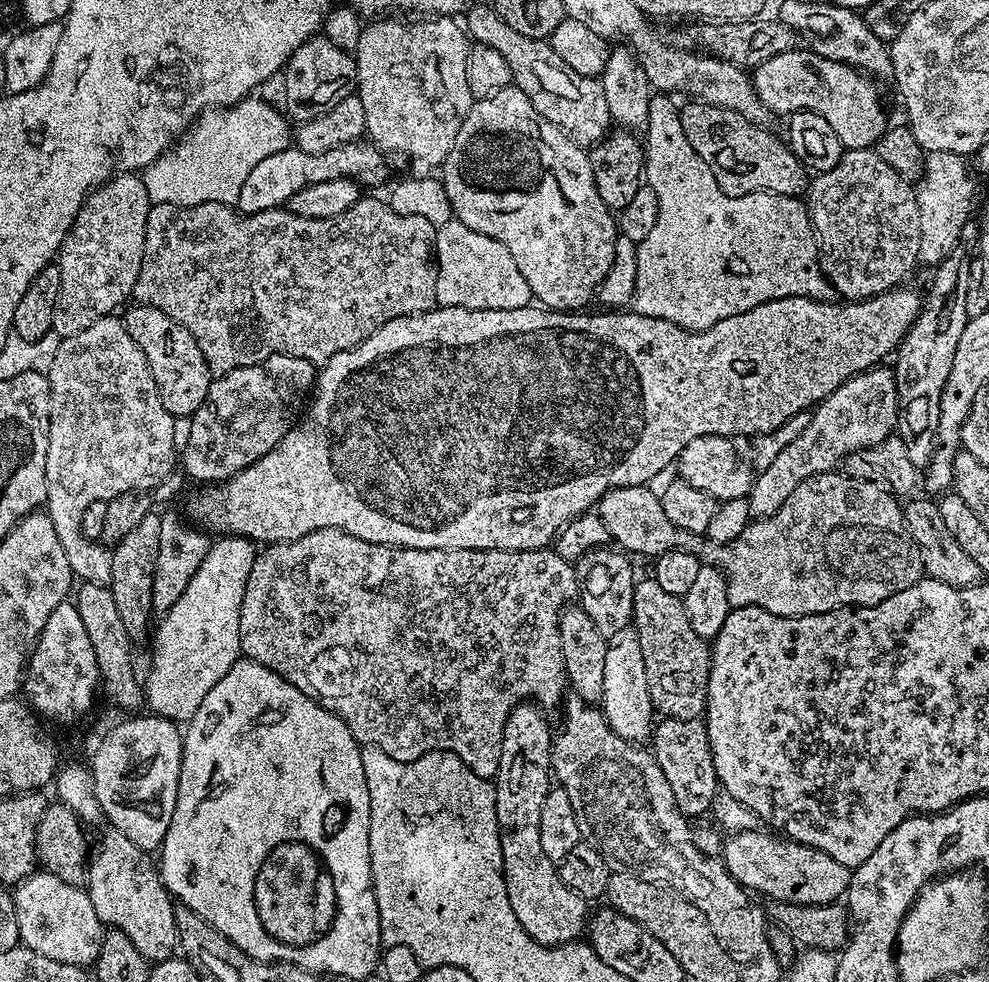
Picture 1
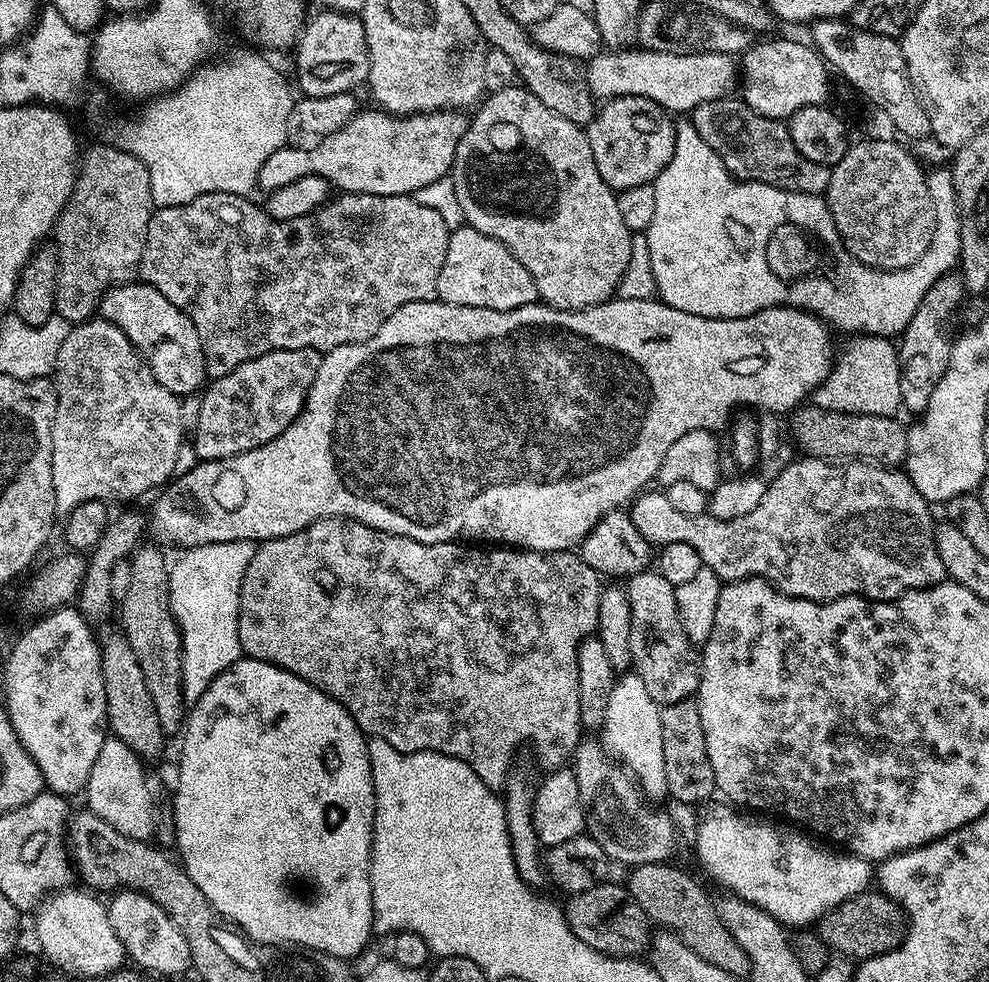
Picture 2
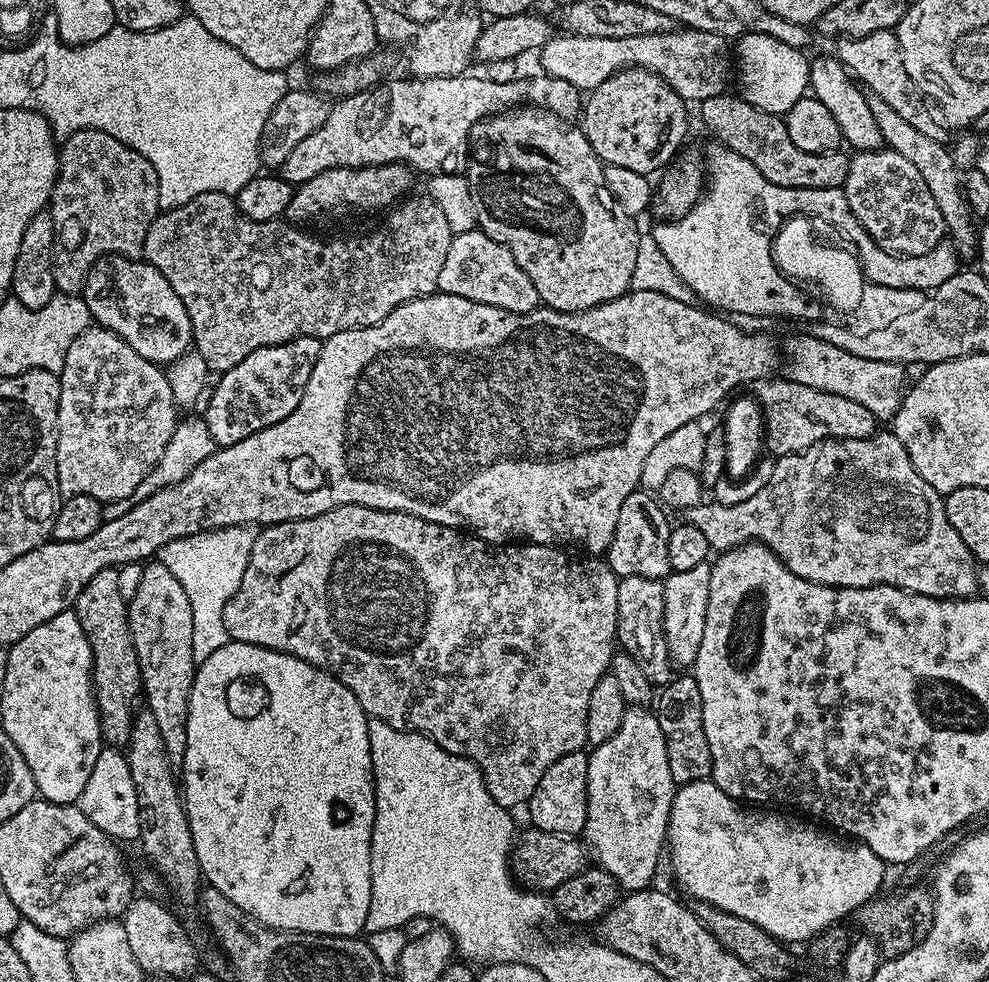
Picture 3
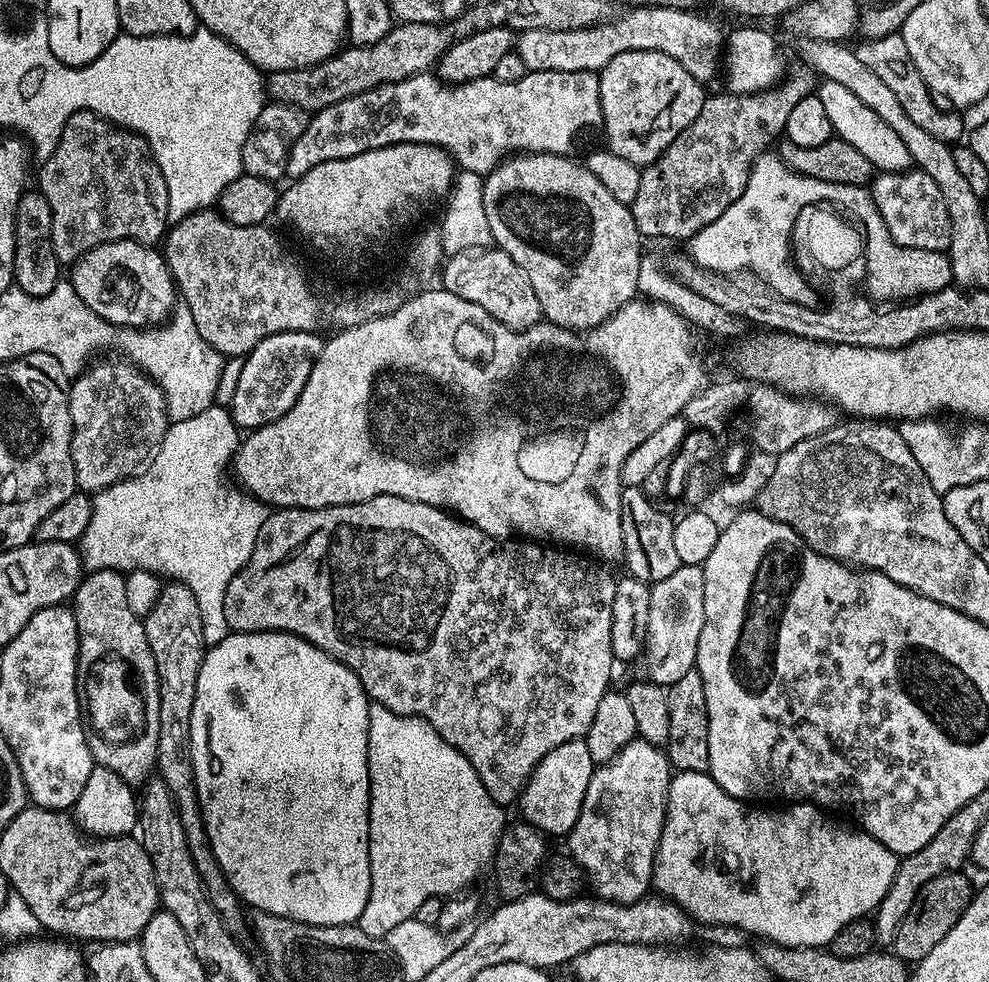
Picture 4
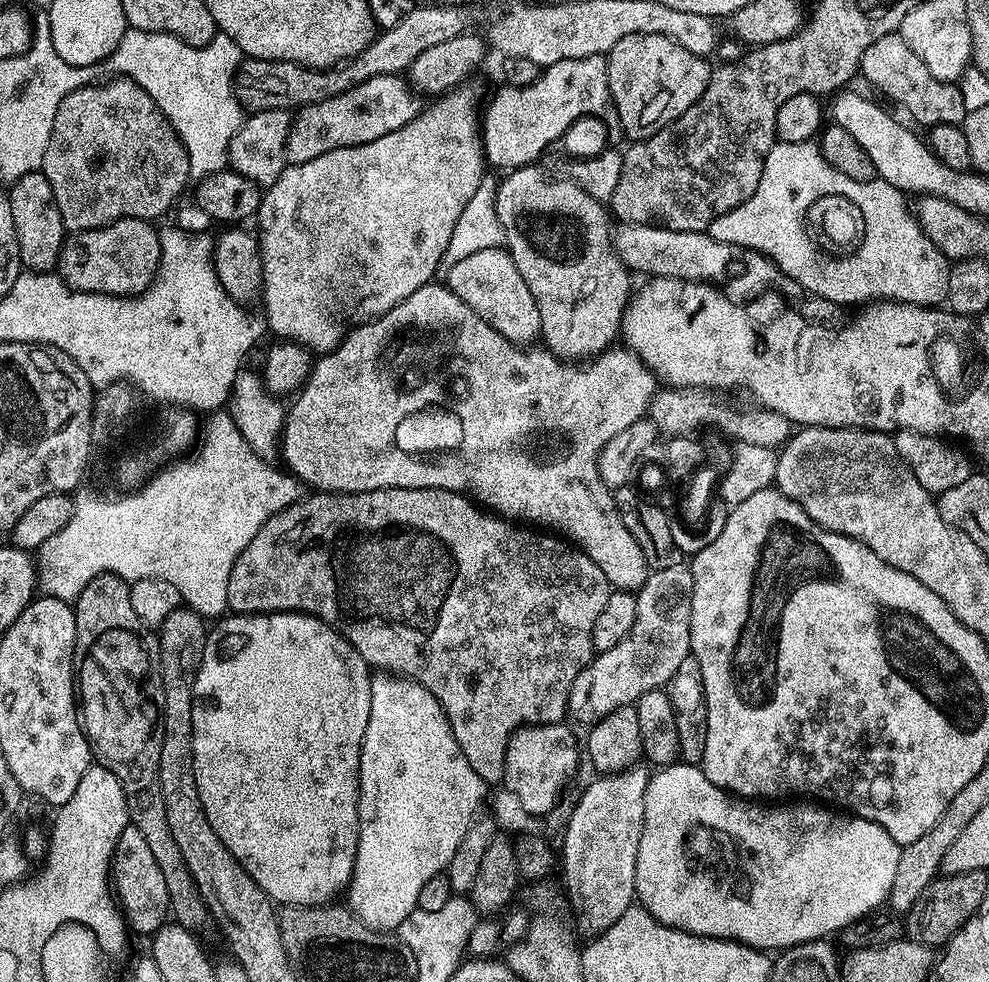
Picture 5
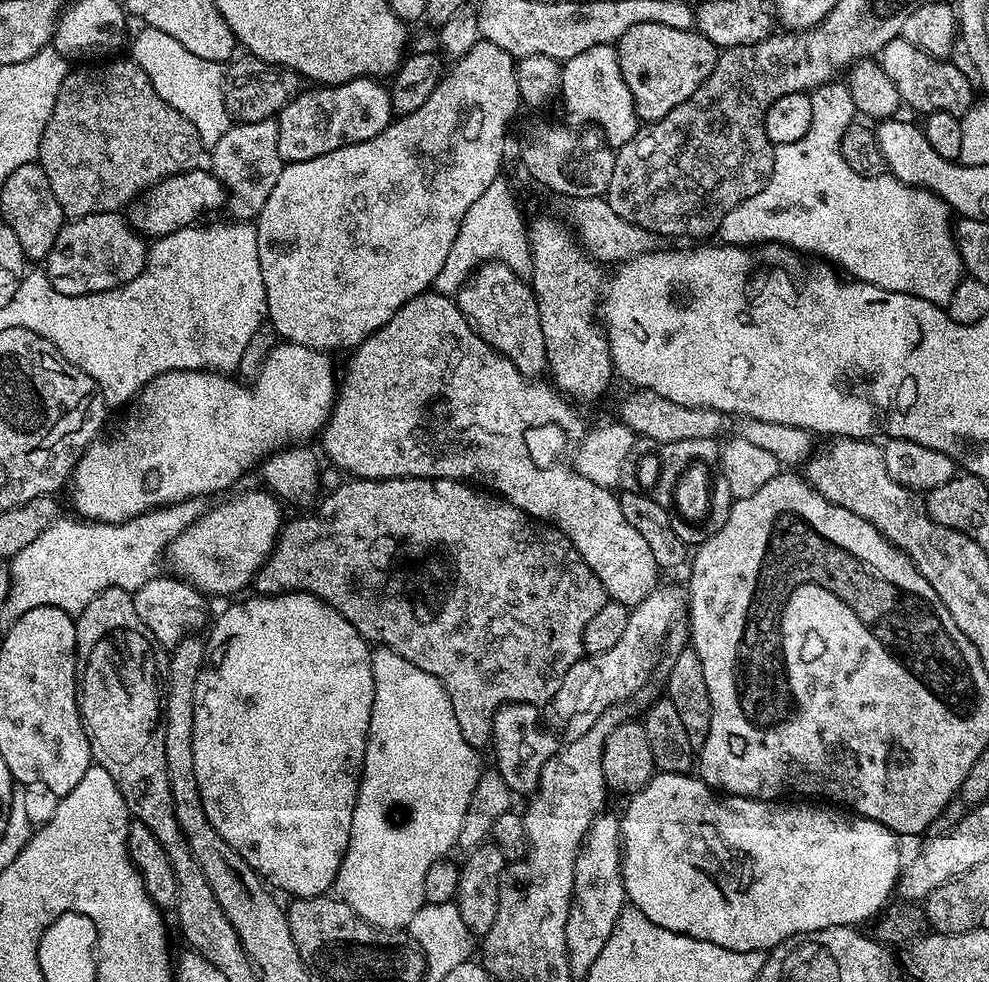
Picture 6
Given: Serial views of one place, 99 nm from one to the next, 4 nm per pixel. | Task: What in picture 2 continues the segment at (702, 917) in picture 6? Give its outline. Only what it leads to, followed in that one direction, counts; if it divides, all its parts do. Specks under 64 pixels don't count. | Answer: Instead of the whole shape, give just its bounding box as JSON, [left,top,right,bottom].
[696,803,870,926]

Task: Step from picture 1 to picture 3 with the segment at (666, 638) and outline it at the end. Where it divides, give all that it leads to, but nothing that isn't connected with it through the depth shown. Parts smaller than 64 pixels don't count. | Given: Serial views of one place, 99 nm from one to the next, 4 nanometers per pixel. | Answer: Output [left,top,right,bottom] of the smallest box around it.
[616,576,674,686]

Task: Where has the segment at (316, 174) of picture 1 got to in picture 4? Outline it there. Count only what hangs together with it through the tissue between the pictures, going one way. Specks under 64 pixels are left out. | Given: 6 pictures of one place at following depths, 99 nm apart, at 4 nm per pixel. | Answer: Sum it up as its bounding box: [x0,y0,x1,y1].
[288,70,602,178]

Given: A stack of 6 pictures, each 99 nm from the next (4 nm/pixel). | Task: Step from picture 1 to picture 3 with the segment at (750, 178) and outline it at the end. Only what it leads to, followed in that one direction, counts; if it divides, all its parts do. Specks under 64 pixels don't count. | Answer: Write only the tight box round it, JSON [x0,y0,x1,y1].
[698,94,850,194]

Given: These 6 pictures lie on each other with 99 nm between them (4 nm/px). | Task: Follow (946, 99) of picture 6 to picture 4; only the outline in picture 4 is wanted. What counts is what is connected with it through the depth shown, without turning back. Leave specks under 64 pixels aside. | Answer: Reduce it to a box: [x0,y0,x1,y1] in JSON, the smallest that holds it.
[855,34,964,146]

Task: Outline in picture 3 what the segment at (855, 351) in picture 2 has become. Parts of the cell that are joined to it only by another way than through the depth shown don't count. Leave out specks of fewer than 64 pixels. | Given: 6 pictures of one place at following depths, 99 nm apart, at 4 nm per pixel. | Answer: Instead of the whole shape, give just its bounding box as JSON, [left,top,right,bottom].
[782,334,906,422]

